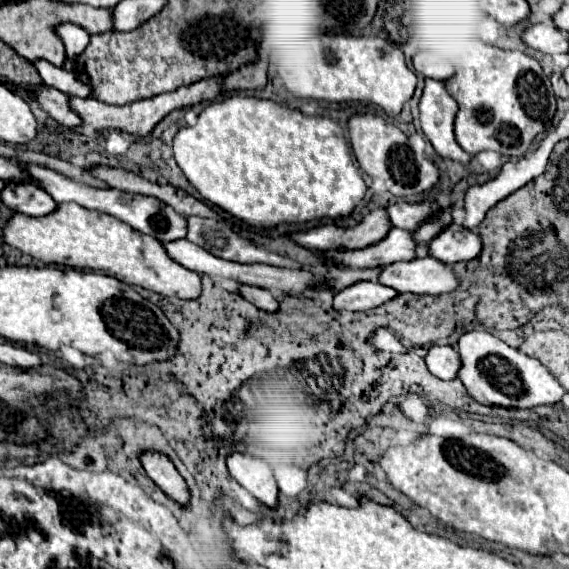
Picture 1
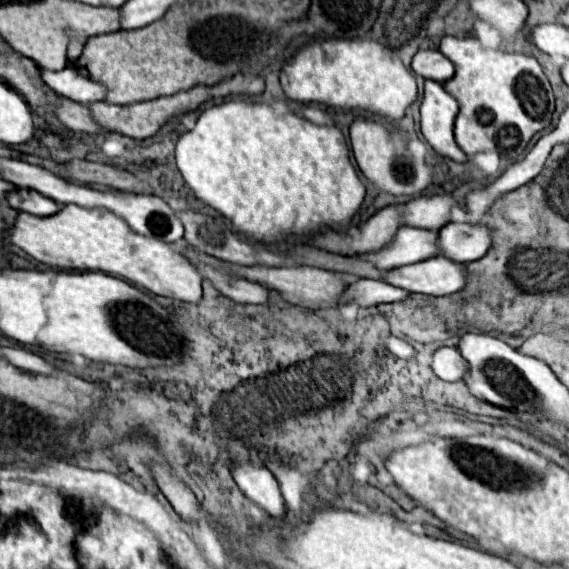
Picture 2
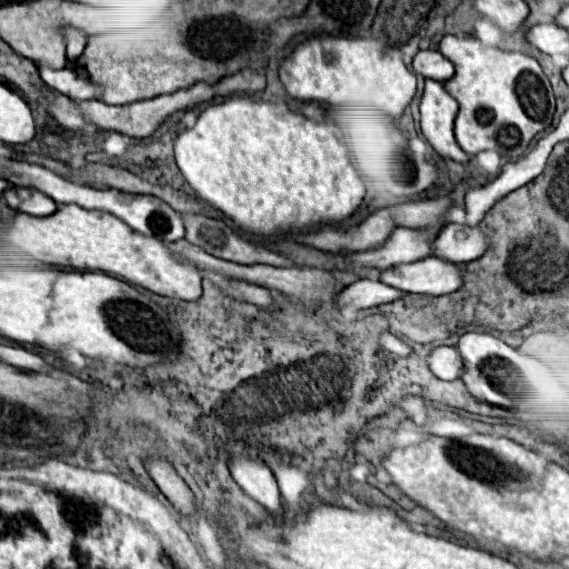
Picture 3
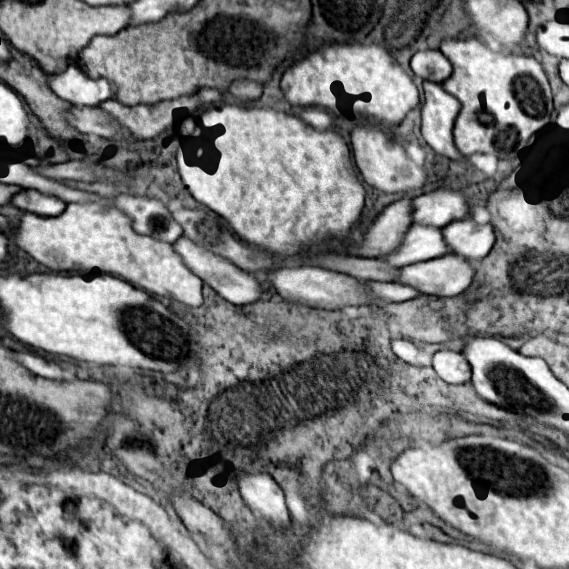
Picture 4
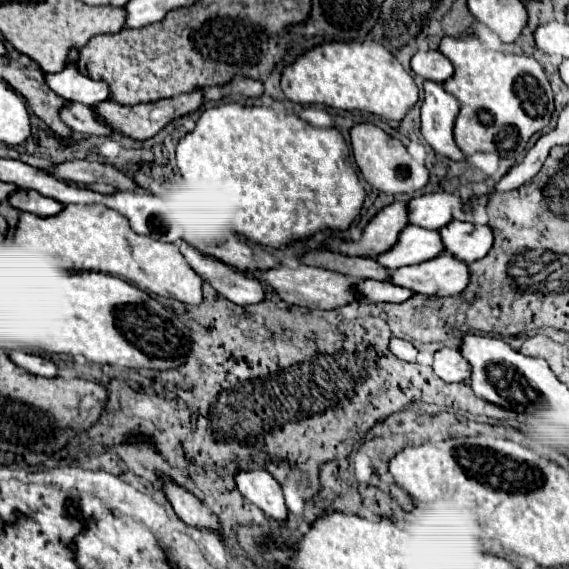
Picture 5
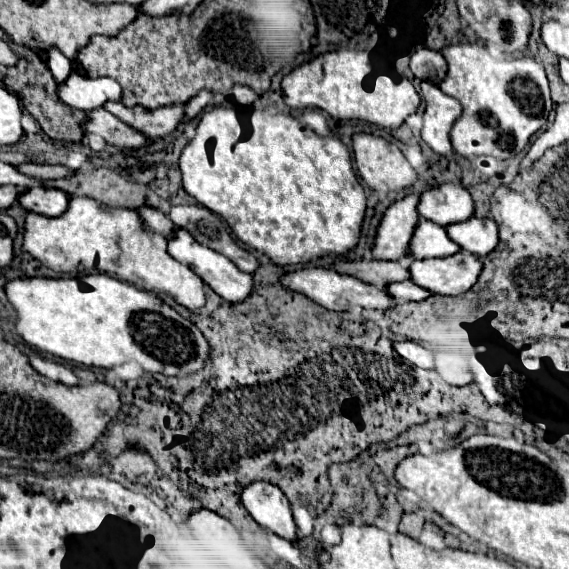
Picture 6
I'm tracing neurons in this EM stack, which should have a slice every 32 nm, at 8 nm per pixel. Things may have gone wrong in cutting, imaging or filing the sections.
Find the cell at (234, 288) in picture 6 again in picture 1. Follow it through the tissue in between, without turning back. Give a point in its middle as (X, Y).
(263, 299)

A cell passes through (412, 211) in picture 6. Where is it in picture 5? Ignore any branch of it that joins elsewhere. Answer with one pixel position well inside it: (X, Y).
(385, 228)

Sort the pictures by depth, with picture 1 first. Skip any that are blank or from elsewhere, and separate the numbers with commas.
1, 3, 2, 5, 4, 6

